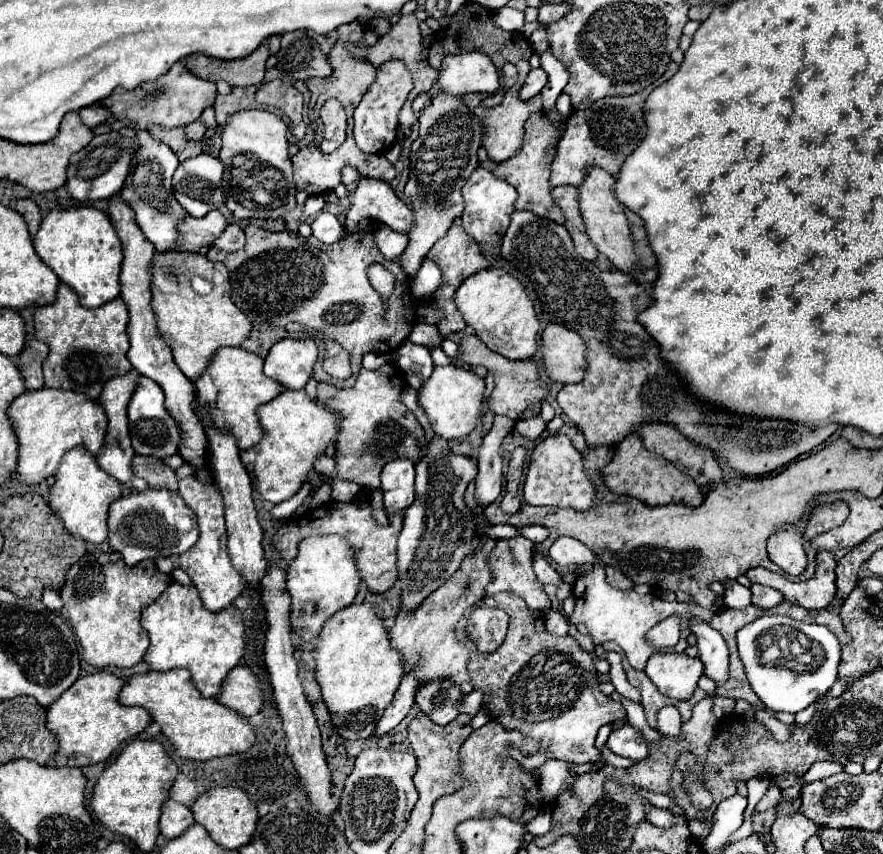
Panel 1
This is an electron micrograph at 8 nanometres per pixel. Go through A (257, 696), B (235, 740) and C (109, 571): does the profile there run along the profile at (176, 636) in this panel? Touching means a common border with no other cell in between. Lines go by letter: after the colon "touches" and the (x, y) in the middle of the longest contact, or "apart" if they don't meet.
A: touches (223, 680)
B: touches (191, 679)
C: touches (140, 619)

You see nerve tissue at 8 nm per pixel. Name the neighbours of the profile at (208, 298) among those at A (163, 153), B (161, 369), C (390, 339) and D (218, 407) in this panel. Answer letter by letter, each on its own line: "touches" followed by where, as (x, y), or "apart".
A: touches (168, 251)
B: touches (157, 325)
C: touches (231, 295)
D: touches (213, 356)

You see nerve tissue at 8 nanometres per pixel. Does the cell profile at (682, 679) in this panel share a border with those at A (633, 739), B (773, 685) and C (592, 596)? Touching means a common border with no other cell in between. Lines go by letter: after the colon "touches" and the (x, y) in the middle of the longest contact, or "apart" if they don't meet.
A: apart
B: apart
C: touches (648, 659)

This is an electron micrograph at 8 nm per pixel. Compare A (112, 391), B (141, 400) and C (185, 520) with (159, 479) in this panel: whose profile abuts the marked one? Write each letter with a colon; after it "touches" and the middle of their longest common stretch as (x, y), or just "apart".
A: touches (132, 466)
B: touches (149, 456)
C: touches (163, 487)

